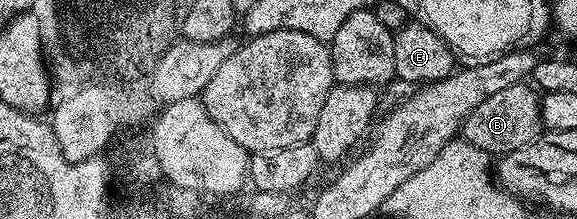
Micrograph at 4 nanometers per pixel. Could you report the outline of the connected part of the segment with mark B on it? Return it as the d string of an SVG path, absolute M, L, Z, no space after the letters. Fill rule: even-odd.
M519 84L504 88L503 91L496 92L494 96L484 100L467 116L460 134L476 150L491 156L505 156L526 146L535 145L540 138L538 133L543 133L543 130L539 91L533 85Z

